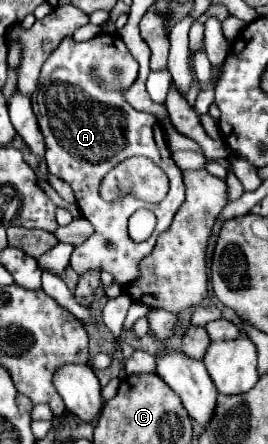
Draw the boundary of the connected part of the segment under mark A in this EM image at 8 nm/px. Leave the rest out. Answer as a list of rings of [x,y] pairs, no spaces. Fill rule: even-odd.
[[[100,33],[94,39],[82,43],[66,37],[42,65],[36,101],[40,109],[40,129],[46,141],[48,171],[72,185],[82,217],[88,219],[94,227],[94,233],[80,247],[74,249],[70,265],[78,275],[84,275],[86,271],[108,271],[114,275],[116,283],[128,285],[138,277],[138,261],[154,249],[156,237],[170,227],[176,211],[182,207],[184,183],[182,171],[172,159],[172,153],[164,141],[164,131],[160,131],[158,121],[154,129],[154,117],[132,109],[118,91],[120,87],[130,87],[138,75],[136,59],[130,55],[128,47],[126,53],[120,47],[126,47],[124,41],[120,41],[118,35],[110,33]],[[88,65],[90,69],[96,69],[100,73],[100,87],[92,77],[90,83],[84,81]],[[132,155],[144,155],[152,159],[168,175],[170,193],[162,203],[150,205],[136,199],[134,195],[122,195],[118,201],[108,203],[98,195],[100,183],[108,175],[108,171]],[[142,207],[150,209],[156,215],[158,225],[150,239],[146,239],[144,243],[134,243],[128,237],[126,225],[128,217]],[[106,241],[112,241],[112,247],[108,247]]]

